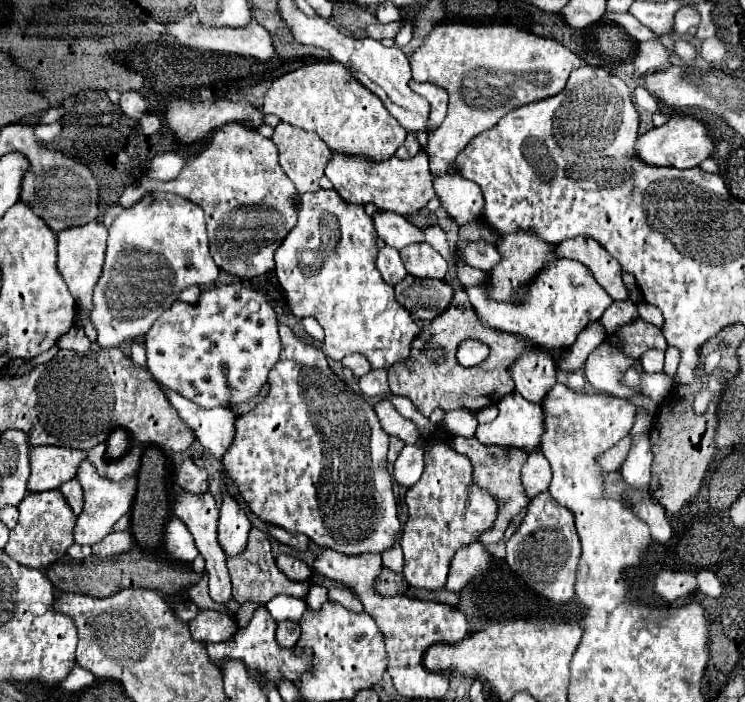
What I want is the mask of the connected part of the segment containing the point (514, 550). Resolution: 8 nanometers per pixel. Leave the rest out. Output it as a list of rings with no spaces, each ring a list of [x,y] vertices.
[[[542,492],[532,498],[526,516],[514,536],[506,542],[506,562],[512,570],[528,570],[528,584],[544,598],[556,604],[564,604],[574,596],[576,564],[580,558],[580,540],[574,524],[574,514],[562,508],[550,492]]]

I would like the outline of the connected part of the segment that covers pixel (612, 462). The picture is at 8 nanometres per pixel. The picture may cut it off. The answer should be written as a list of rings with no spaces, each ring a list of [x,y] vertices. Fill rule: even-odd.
[[[630,438],[626,440],[620,440],[616,446],[612,446],[610,450],[606,450],[604,454],[598,456],[598,466],[602,468],[602,472],[614,472],[614,470],[620,470],[626,454],[630,450]]]

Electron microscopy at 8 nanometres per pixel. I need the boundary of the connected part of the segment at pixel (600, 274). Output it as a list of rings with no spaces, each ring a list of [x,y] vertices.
[[[586,236],[564,240],[556,246],[560,258],[582,262],[594,276],[594,280],[610,294],[612,300],[628,300],[628,290],[622,284],[620,264],[596,242]]]

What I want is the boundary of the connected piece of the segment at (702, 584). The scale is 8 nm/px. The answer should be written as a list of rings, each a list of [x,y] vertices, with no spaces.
[[[700,570],[696,575],[697,590],[710,596],[710,598],[718,598],[722,594],[722,584],[720,580],[716,578],[714,572],[708,572],[708,570]]]

